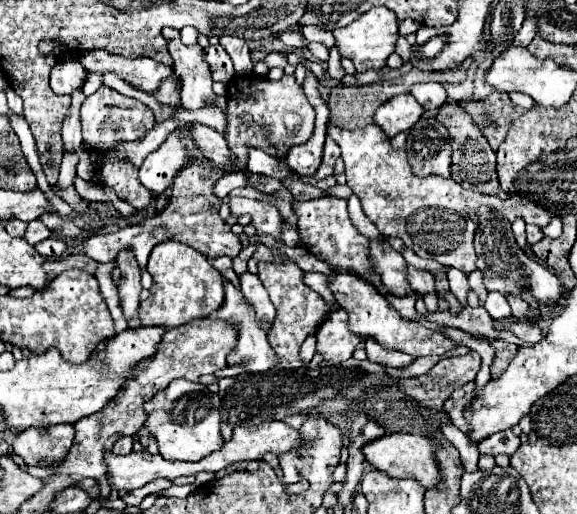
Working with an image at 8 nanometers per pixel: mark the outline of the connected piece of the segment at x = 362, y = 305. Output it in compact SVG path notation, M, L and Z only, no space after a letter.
M353 274L333 276L329 282L329 288L335 294L339 306L349 312L349 328L353 332L357 332L359 336L377 340L387 350L399 350L399 352L405 352L413 358L419 358L419 356L429 356L429 354L445 356L449 350L461 346L459 342L453 342L451 338L447 338L443 332L429 330L415 320L403 318L369 282L353 276Z

